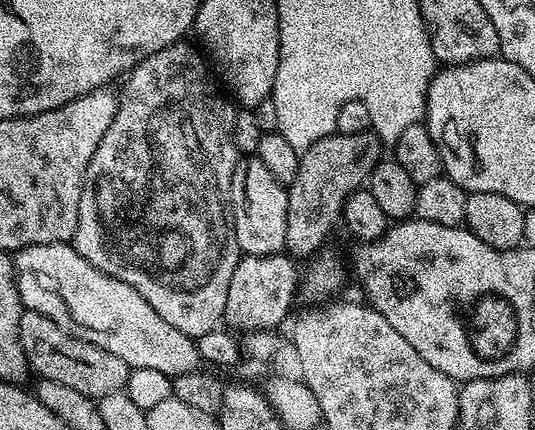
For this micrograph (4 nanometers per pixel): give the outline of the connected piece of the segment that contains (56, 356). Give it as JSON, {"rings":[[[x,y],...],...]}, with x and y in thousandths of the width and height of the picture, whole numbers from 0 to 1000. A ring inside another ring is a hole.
{"rings":[[[69,719],[49,721],[36,763],[52,851],[64,865],[67,858],[79,884],[121,891],[121,900],[136,900],[142,909],[151,909],[151,919],[179,928],[224,912],[236,898],[241,860],[234,835],[219,835],[211,816],[181,807],[161,781],[138,784],[129,767],[116,765],[99,740],[86,737],[88,733]]]}

